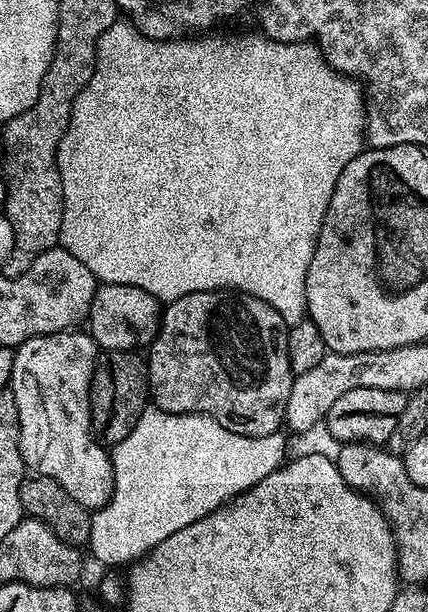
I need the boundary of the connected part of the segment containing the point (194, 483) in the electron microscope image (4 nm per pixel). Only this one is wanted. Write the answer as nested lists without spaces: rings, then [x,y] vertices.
[[[148,406],[138,418],[133,432],[112,448],[114,493],[104,507],[92,512],[88,549],[105,565],[127,565],[142,558],[166,537],[216,511],[282,466],[287,457],[287,441],[283,434],[278,431],[265,437],[245,437],[229,432],[207,415],[171,414],[157,406]]]

